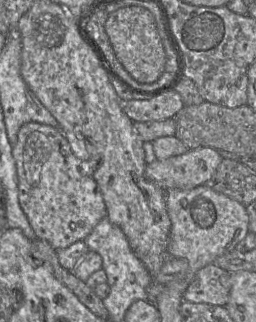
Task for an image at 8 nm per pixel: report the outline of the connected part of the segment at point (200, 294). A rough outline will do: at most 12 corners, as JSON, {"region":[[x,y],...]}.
{"region":[[209,264],[188,285],[184,300],[225,306],[230,272]]}

